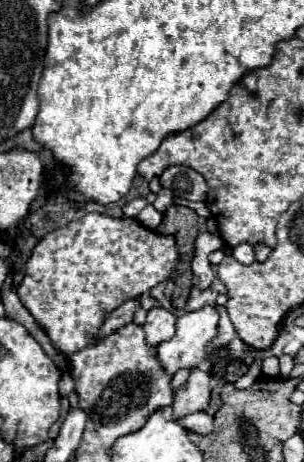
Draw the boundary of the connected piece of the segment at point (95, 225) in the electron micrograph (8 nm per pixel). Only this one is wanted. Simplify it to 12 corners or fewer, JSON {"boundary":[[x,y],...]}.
{"boundary":[[91,212],[47,232],[17,294],[71,356],[173,272],[173,236]]}

